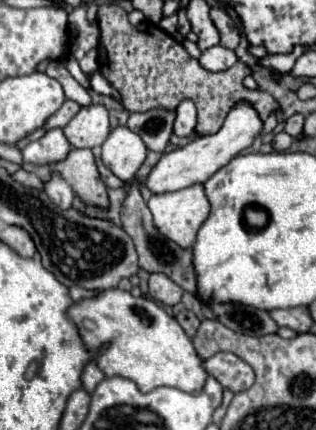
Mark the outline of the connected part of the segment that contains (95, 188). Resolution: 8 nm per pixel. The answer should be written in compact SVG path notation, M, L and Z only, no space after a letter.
M72 147L66 159L58 163L46 163L46 165L30 165L28 167L32 173L36 173L42 181L50 179L52 171L58 171L74 189L74 193L80 195L80 199L86 205L100 205L108 207L108 195L106 195L106 185L98 175L94 155L90 149L78 149Z

